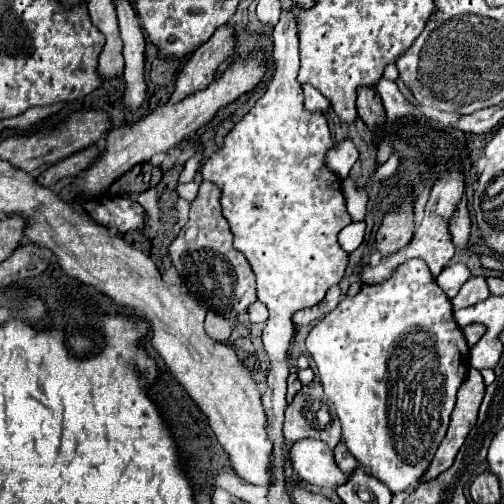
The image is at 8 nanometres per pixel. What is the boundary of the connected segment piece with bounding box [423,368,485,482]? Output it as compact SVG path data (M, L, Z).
M471 368L465 382L459 388L457 404L455 404L455 410L451 414L451 424L449 424L447 436L443 438L431 466L427 468L427 472L423 476L423 482L439 476L441 472L445 472L449 468L449 464L453 464L455 454L459 452L459 448L465 442L473 424L477 422L477 412L479 412L483 394L485 394L483 378L481 378L479 370Z

